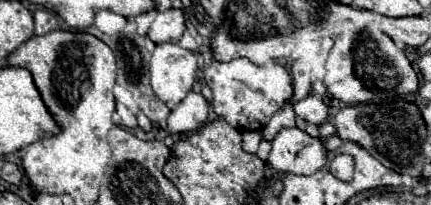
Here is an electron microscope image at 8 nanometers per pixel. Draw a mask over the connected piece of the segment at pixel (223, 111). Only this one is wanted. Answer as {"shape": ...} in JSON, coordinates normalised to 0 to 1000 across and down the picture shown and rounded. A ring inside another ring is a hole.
{"shape":[[[566,278],[524,307],[492,298],[492,317],[473,346],[473,395],[497,454],[497,551],[552,639],[608,629],[622,600],[622,580],[677,473],[673,356],[659,317],[645,307],[617,307],[599,327]]]}

